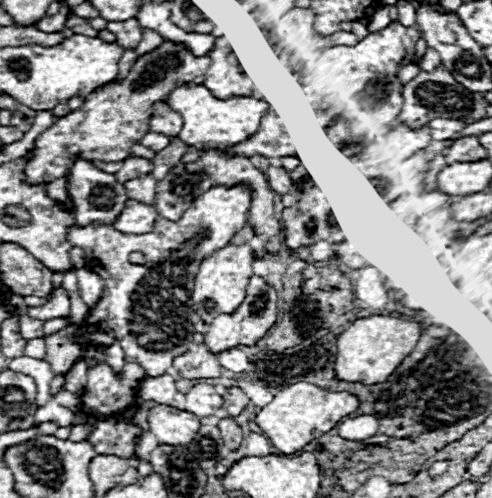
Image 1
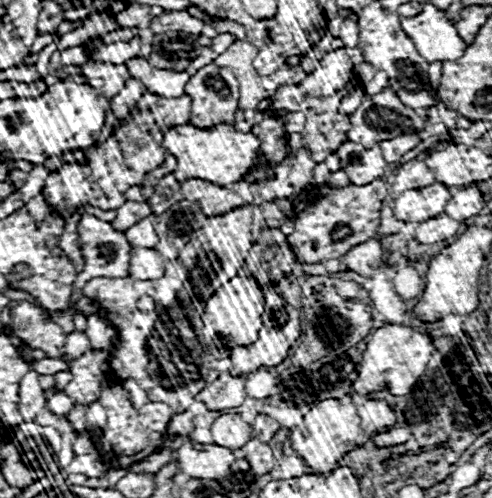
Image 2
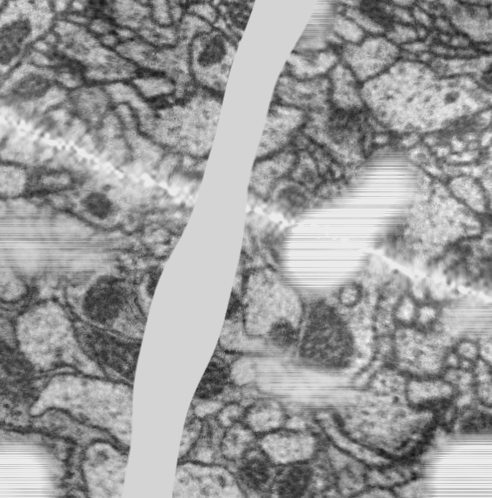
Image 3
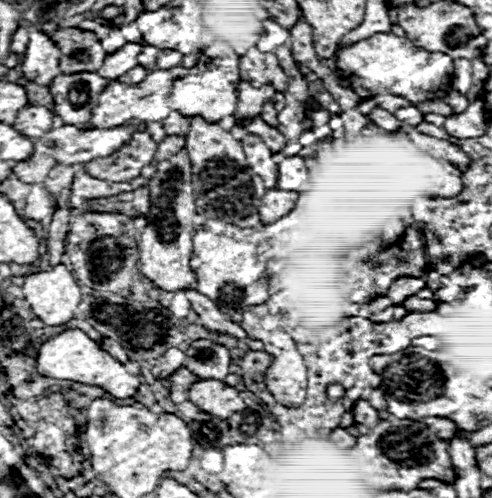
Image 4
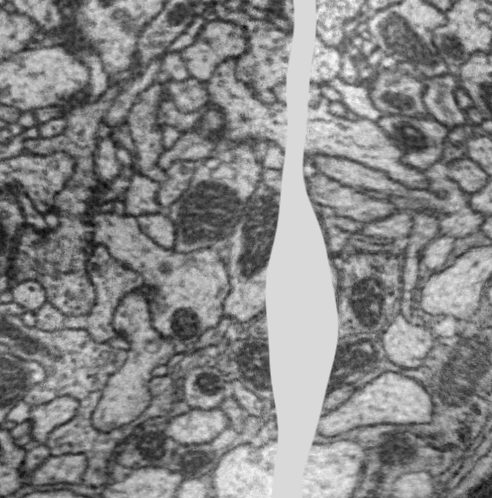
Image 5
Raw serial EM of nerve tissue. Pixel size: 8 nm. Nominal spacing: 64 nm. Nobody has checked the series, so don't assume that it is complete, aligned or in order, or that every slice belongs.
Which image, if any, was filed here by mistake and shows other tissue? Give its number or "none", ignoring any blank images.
none

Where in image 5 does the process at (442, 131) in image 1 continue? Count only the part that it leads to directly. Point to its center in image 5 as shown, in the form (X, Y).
(442, 108)

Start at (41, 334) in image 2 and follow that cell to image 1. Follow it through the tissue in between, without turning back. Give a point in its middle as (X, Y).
(24, 276)

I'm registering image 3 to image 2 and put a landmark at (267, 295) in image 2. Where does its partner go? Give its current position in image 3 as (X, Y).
(238, 287)

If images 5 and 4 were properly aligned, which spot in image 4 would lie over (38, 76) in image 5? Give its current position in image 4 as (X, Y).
(396, 65)

